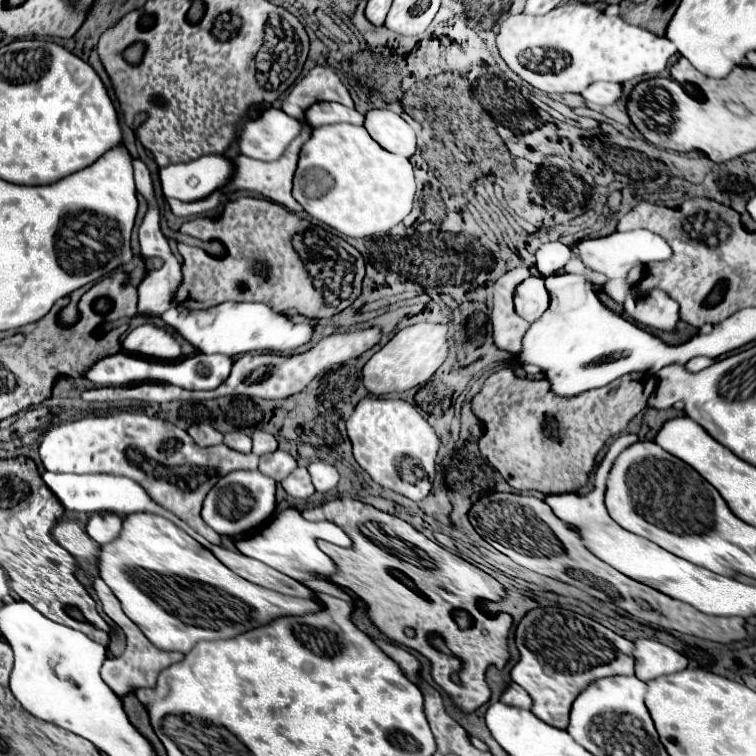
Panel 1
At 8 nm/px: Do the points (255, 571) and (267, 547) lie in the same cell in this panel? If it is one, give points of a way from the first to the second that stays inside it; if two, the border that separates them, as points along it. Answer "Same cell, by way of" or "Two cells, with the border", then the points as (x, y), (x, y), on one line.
Two cells, with the border (239, 551), (244, 556), (255, 558), (283, 572), (294, 580), (304, 582)

